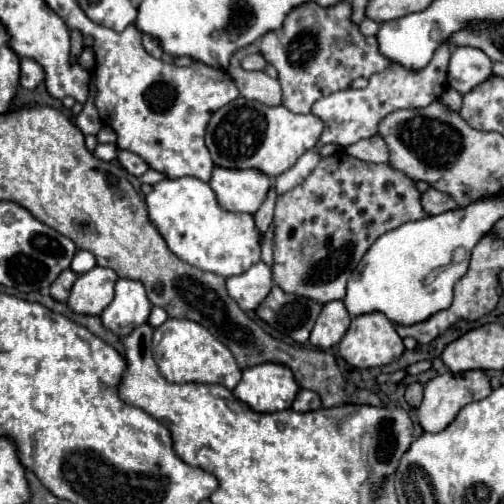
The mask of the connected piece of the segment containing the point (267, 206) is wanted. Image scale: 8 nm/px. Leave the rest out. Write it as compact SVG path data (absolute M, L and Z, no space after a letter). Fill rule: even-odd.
M271 188L269 194L267 194L267 198L265 198L265 202L263 202L263 206L261 206L259 212L255 214L255 224L257 224L257 230L259 230L261 242L263 242L263 236L265 236L265 232L269 230L269 226L271 226L271 222L273 222L273 206L275 206L275 198L277 198L275 188Z

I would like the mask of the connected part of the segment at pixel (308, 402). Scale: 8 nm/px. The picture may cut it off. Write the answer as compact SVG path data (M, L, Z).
M299 390L293 406L291 406L295 412L311 412L311 410L319 410L321 408L321 400L315 392L311 390Z

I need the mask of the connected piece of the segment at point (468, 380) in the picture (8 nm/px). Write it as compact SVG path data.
M471 370L471 372L463 372L463 374L451 374L451 372L439 374L437 378L433 378L425 384L423 402L417 410L419 424L425 432L433 432L433 434L441 432L455 420L457 412L463 406L467 406L469 402L475 402L475 400L483 400L489 394L491 394L491 384L489 384L489 378L485 376L485 372L481 372L481 370Z

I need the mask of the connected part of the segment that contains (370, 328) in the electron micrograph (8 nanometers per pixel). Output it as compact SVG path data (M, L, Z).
M373 312L373 314L363 314L353 318L349 330L345 332L343 340L339 342L339 356L355 366L355 368L377 368L377 366L385 366L391 364L393 360L397 360L403 354L405 346L403 340L399 338L399 334L395 332L393 322L389 322L389 318L381 312Z

